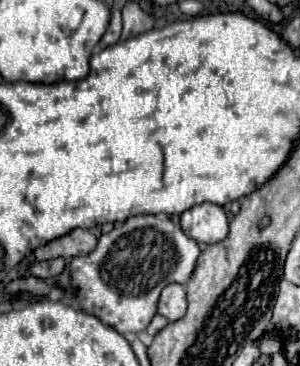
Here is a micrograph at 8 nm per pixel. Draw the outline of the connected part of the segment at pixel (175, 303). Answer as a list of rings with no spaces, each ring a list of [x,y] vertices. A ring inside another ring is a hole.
[[[169,284],[163,292],[161,292],[161,300],[159,300],[159,314],[165,316],[169,322],[179,320],[187,310],[187,300],[185,300],[185,286],[181,284]]]

